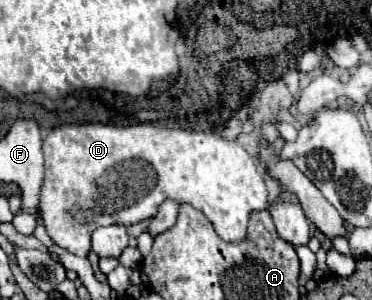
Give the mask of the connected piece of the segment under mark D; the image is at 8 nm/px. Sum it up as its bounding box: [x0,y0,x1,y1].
[41,124,269,258]

